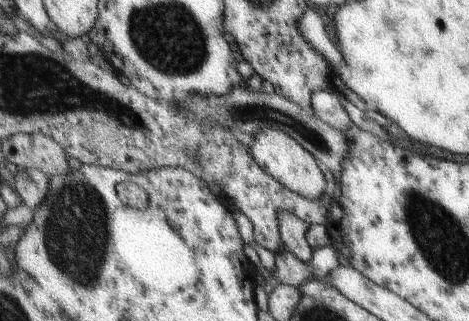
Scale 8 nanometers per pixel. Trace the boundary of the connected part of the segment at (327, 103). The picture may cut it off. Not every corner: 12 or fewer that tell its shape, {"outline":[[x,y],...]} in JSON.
{"outline":[[328,90],[313,94],[320,120],[346,132],[352,126],[344,104]]}

